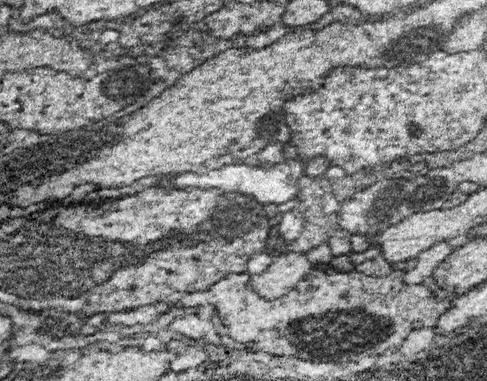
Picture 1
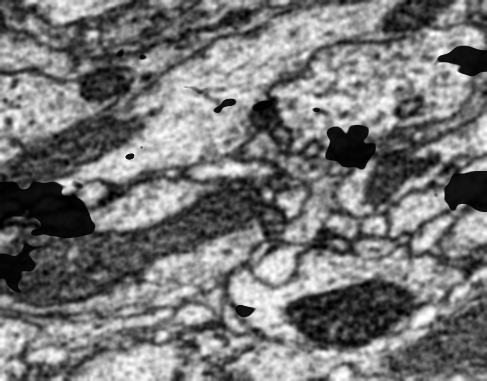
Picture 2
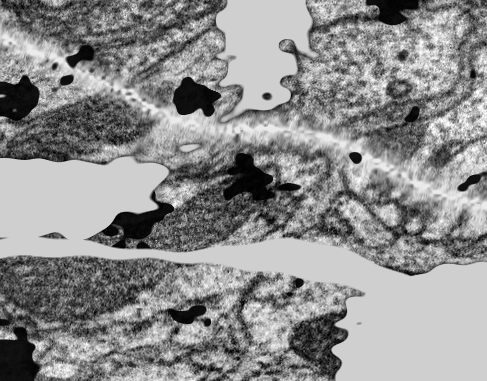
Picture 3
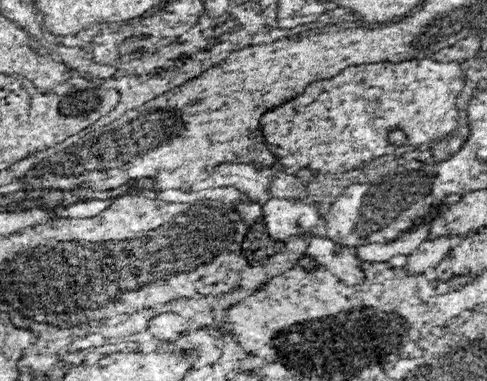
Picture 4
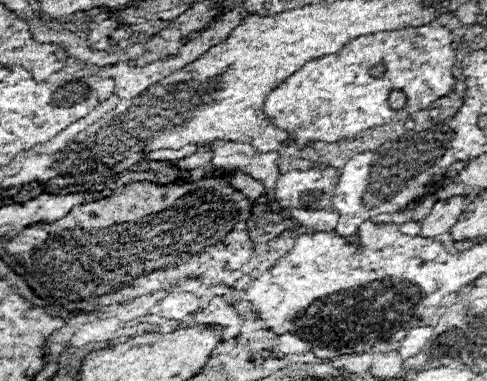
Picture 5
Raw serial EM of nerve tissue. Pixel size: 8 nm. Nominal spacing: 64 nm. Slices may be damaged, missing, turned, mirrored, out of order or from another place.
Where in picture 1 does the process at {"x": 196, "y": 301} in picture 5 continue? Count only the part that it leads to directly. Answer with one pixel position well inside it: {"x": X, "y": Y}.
{"x": 194, "y": 328}

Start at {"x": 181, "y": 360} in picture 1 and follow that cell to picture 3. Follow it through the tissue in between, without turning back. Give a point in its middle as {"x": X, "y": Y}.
{"x": 219, "y": 361}

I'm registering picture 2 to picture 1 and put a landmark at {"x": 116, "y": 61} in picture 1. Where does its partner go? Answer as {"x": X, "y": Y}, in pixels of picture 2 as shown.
{"x": 103, "y": 60}

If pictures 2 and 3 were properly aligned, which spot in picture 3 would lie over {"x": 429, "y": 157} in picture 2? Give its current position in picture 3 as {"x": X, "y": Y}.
{"x": 423, "y": 140}

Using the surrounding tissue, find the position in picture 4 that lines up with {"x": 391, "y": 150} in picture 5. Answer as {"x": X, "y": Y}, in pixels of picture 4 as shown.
{"x": 385, "y": 181}

